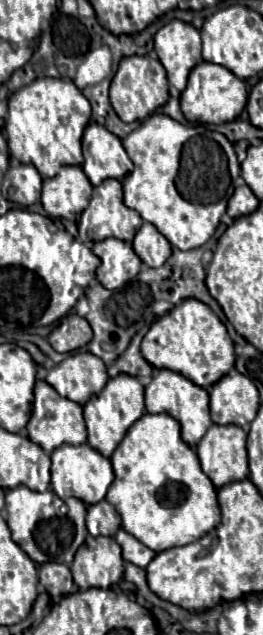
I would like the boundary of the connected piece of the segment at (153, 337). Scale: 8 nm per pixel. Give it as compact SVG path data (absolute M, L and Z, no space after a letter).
M188 298L172 312L156 320L142 340L142 356L154 368L168 368L184 374L190 382L200 388L216 384L228 370L234 368L234 344L220 322L204 302Z

